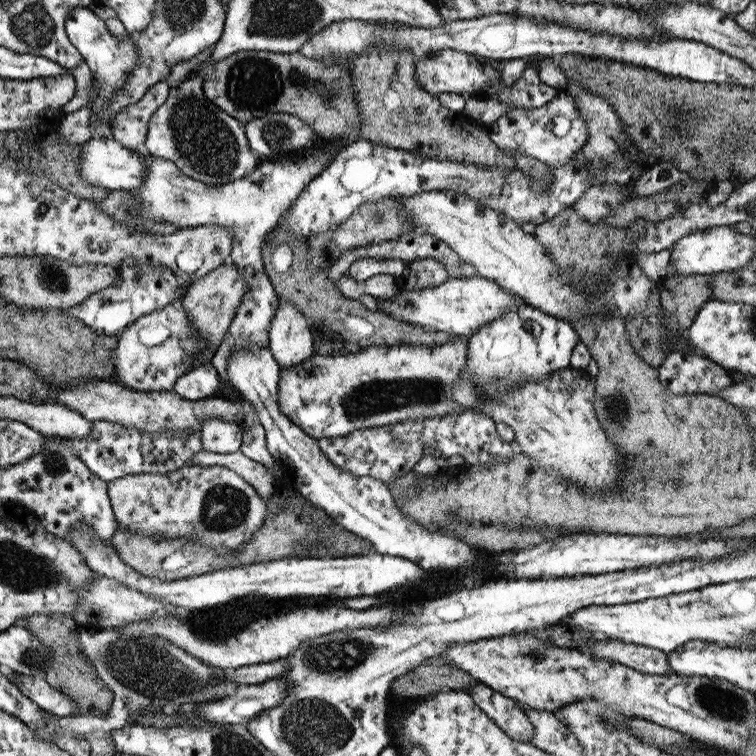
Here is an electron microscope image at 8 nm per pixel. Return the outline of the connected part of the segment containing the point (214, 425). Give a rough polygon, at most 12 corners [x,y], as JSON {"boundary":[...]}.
{"boundary":[[201,422],[203,450],[228,454],[241,449],[236,423]]}

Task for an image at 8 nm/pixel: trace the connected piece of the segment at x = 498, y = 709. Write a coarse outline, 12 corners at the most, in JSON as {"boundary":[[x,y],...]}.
{"boundary":[[480,682],[478,709],[510,739],[532,742],[534,725],[512,698]]}

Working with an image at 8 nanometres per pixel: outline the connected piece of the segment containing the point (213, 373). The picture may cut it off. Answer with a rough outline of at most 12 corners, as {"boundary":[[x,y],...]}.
{"boundary":[[210,362],[192,368],[173,391],[186,400],[214,396],[219,374]]}

